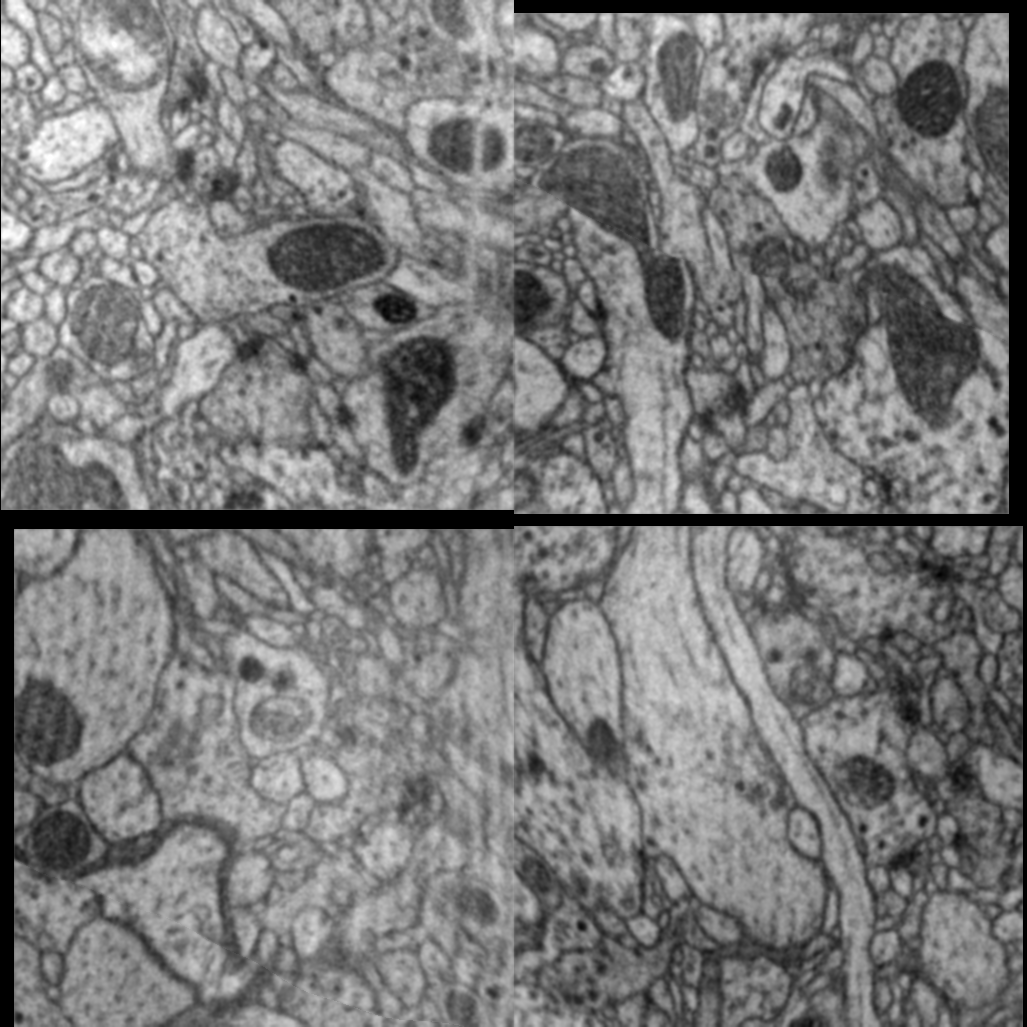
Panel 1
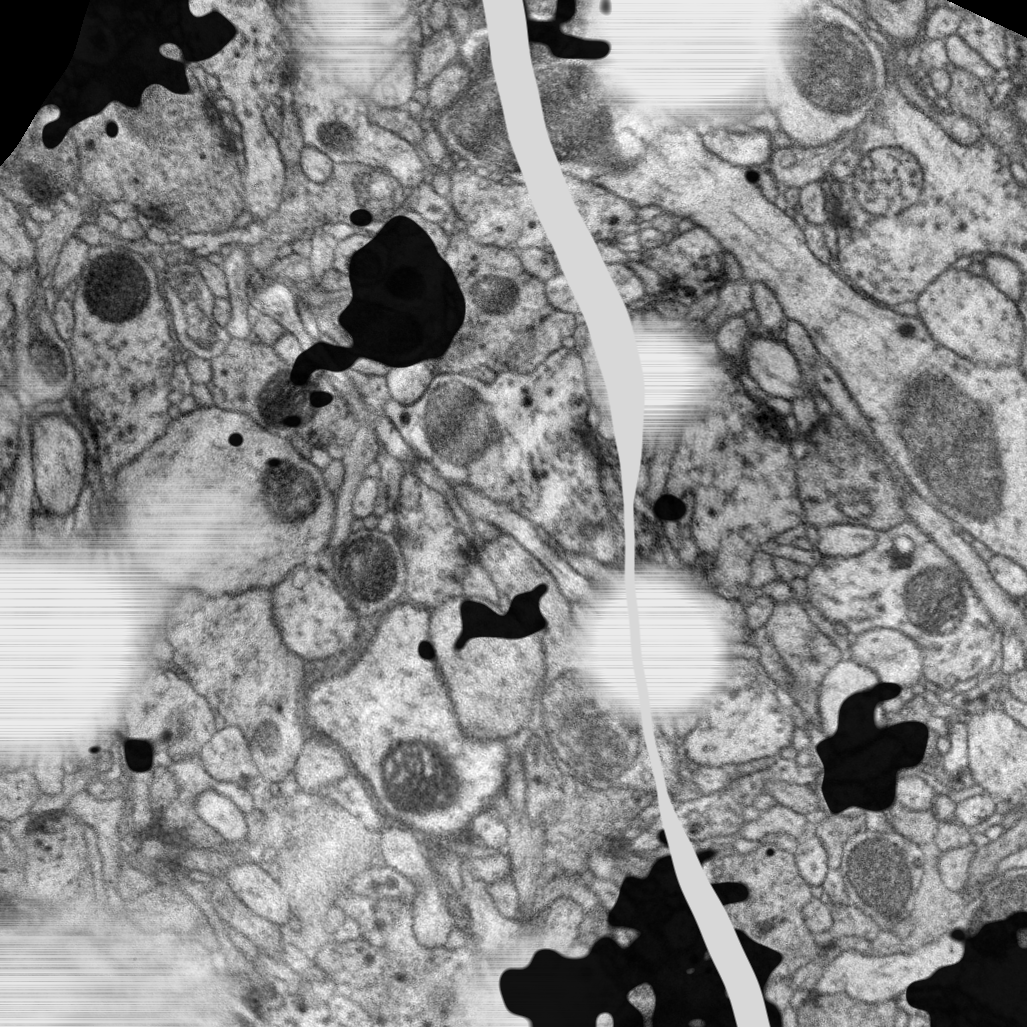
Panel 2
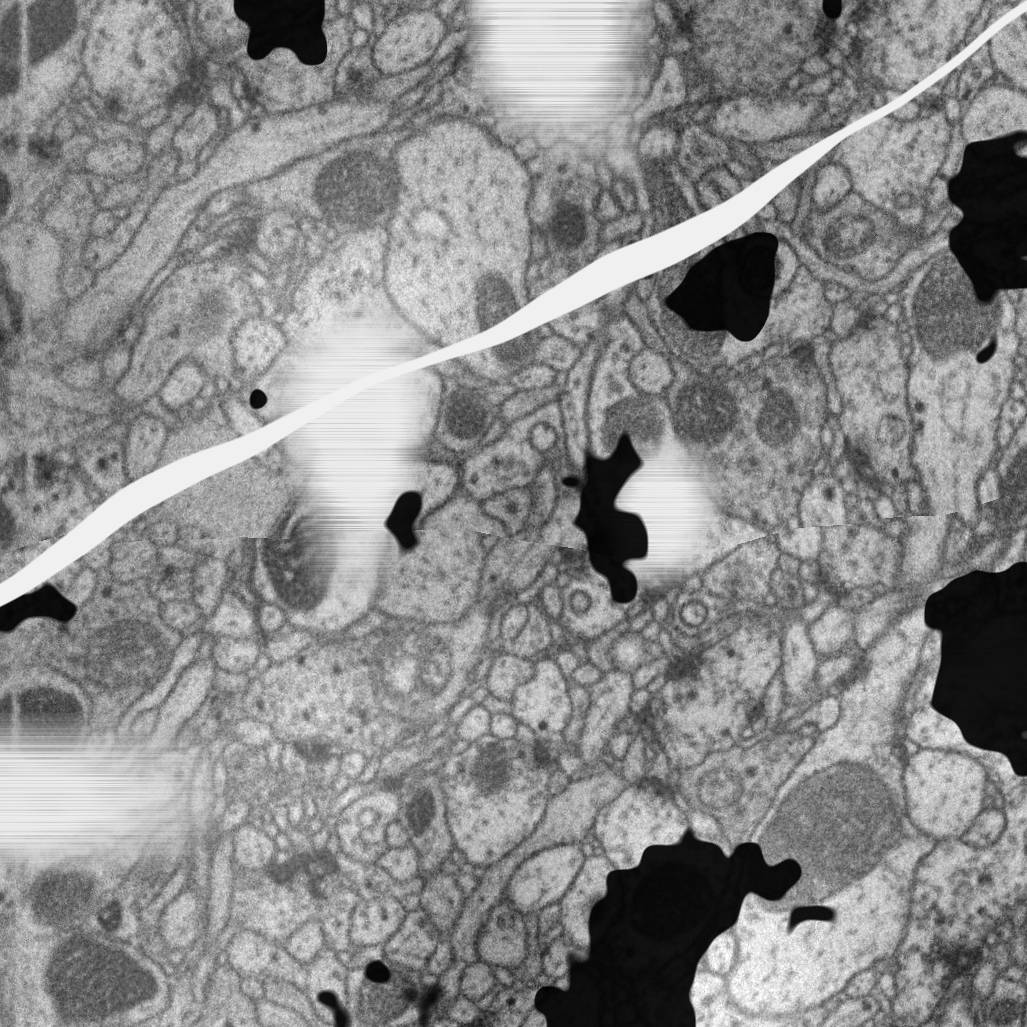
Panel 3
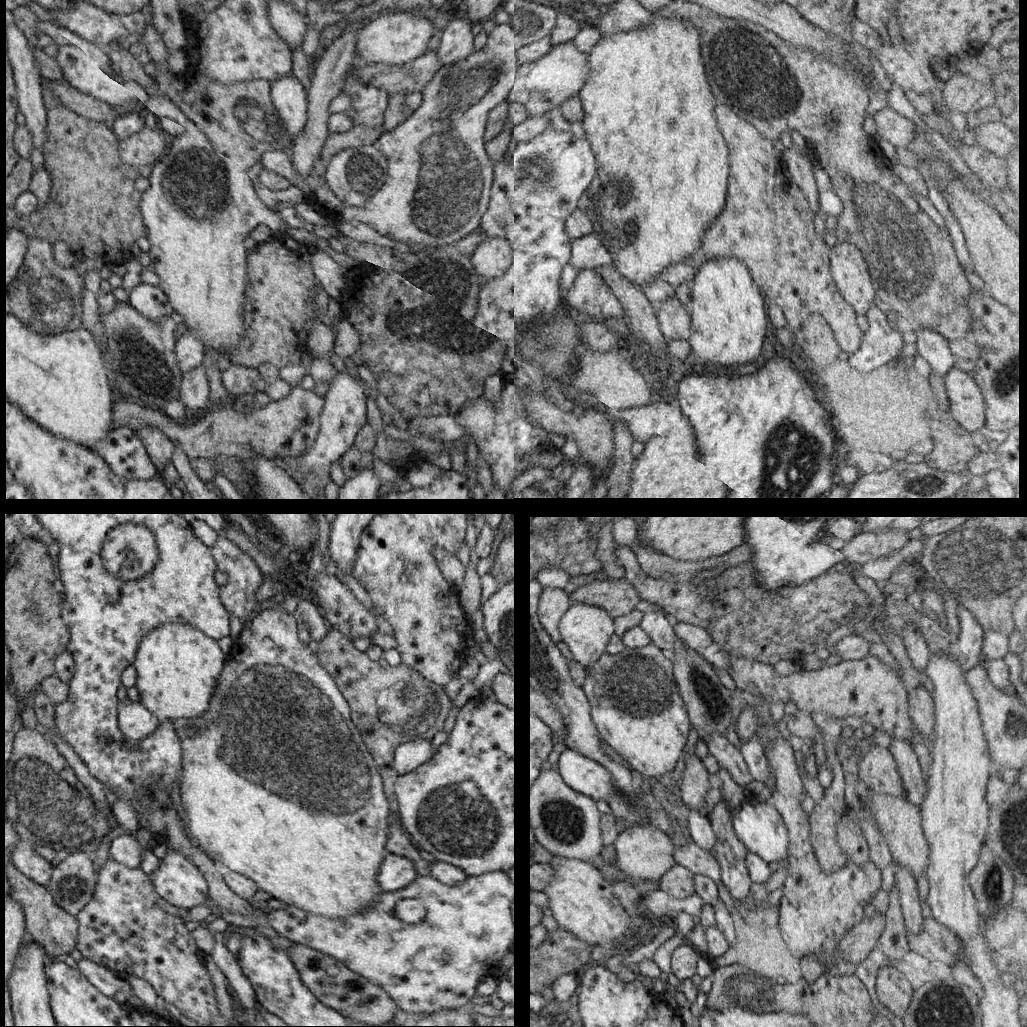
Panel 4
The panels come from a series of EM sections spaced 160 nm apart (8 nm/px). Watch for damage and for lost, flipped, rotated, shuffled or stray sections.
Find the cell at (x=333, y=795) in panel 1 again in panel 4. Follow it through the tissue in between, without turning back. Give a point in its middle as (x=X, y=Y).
(x=932, y=347)

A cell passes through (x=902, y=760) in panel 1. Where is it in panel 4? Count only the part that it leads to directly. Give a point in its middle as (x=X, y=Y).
(x=459, y=803)

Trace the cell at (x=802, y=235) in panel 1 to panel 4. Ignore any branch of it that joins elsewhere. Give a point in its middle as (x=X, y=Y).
(x=438, y=188)

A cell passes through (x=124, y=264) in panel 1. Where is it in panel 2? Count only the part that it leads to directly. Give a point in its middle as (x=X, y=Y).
(x=834, y=832)

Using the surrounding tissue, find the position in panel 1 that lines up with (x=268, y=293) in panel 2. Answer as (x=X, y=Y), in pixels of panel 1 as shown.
(x=847, y=33)

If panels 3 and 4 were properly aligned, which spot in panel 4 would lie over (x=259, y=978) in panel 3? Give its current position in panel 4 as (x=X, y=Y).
(x=862, y=913)

